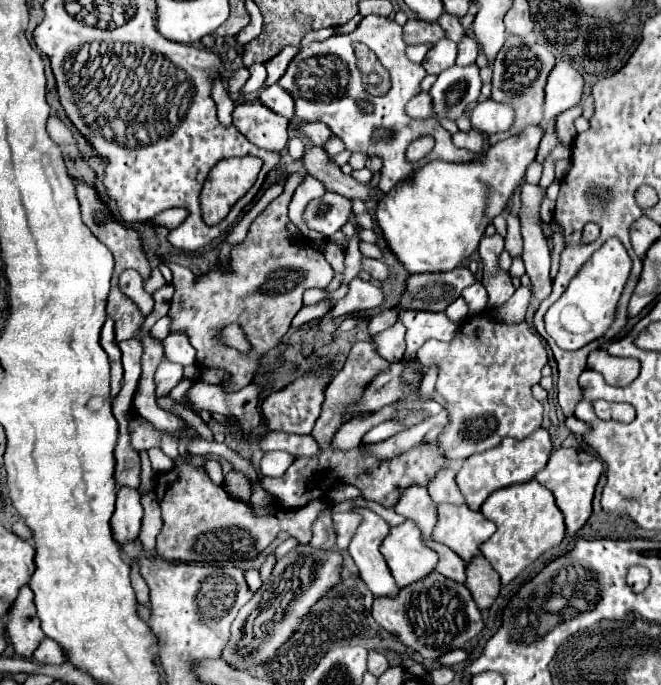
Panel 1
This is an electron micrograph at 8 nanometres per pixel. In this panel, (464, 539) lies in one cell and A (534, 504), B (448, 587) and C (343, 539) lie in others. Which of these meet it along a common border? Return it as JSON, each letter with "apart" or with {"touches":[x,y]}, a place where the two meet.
{"A":{"touches":[492,534]},"B":"apart","C":"apart"}

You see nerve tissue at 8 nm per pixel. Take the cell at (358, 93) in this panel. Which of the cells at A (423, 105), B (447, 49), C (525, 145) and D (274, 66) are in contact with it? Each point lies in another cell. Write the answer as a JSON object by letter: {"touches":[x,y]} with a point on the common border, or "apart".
{"A":{"touches":[413,117]},"B":{"touches":[424,69]},"C":{"touches":[431,161]},"D":{"touches":[288,65]}}

